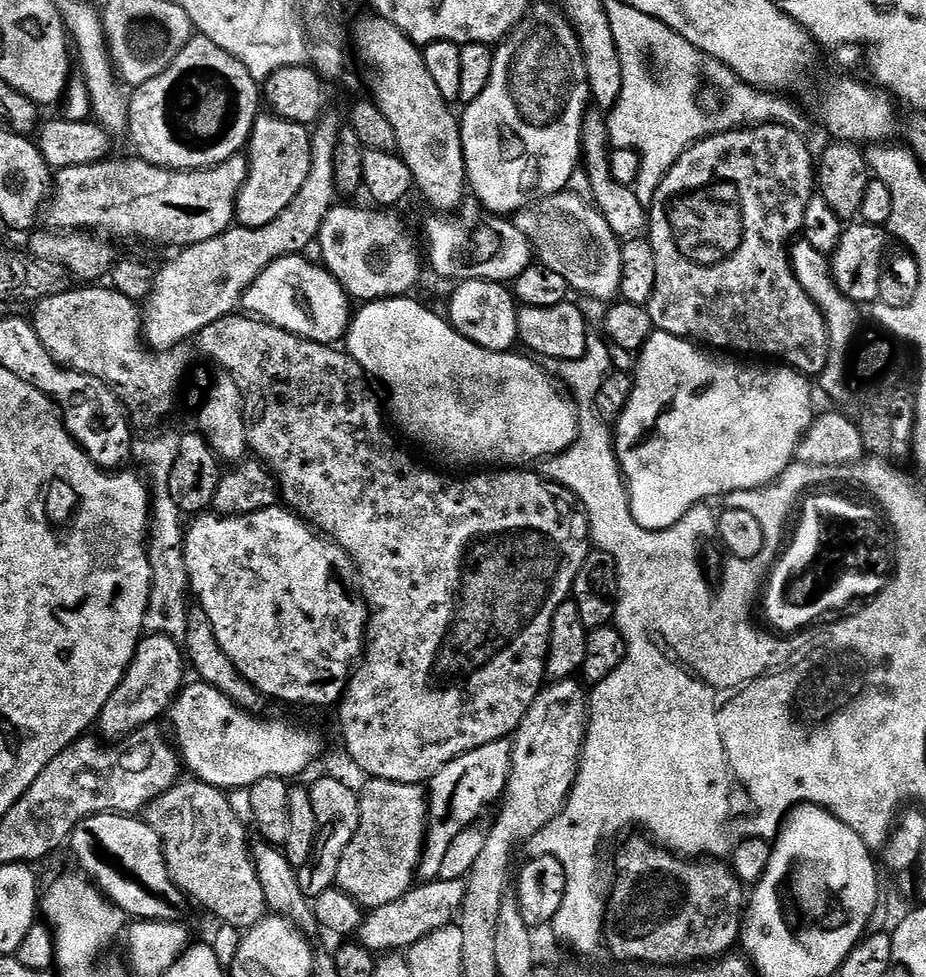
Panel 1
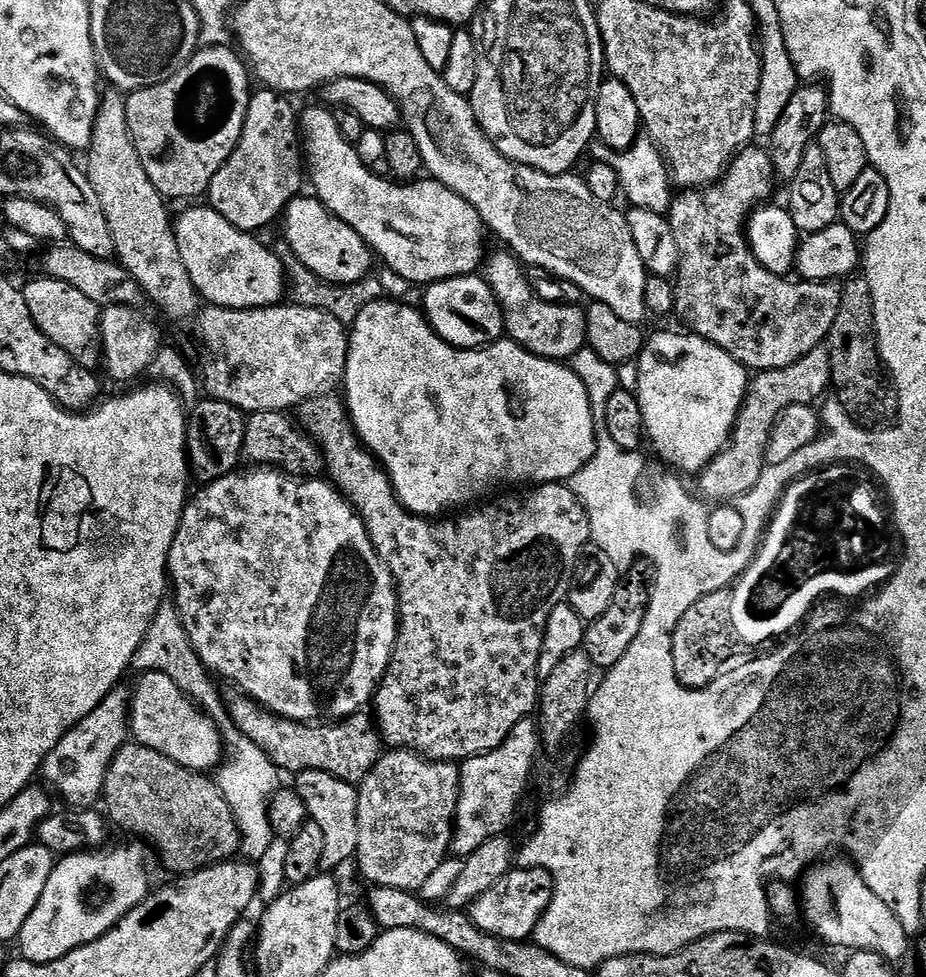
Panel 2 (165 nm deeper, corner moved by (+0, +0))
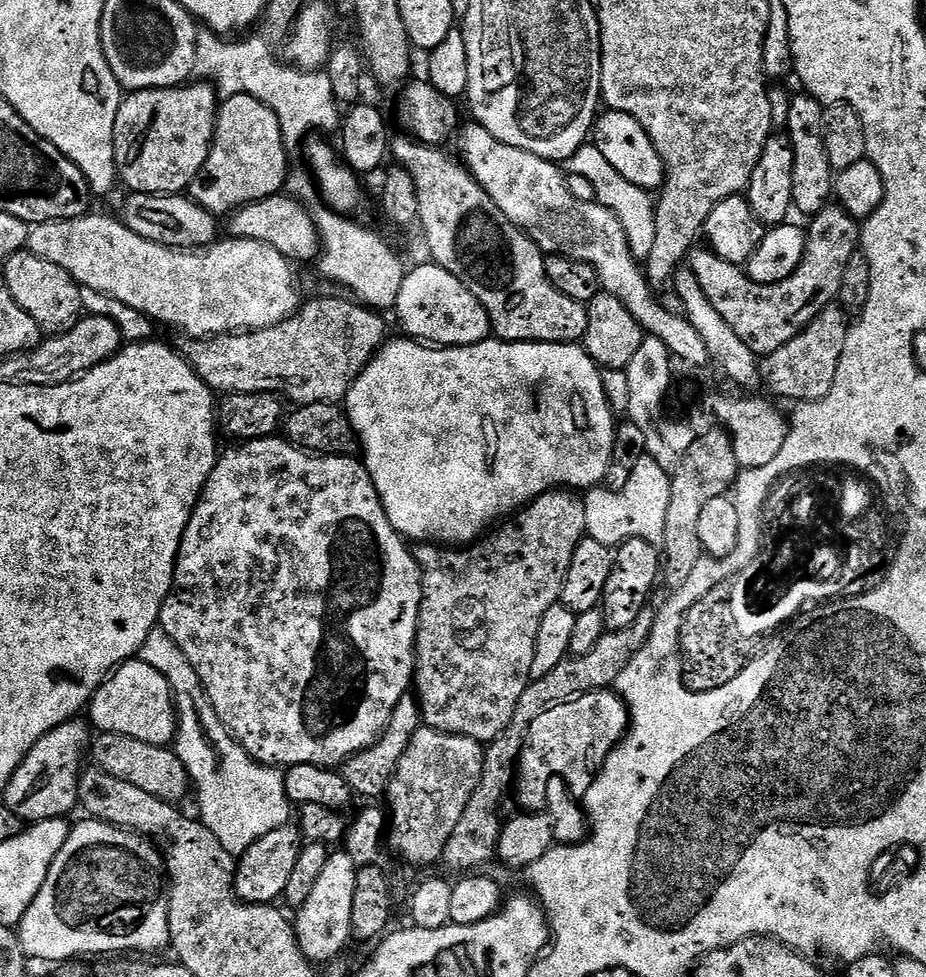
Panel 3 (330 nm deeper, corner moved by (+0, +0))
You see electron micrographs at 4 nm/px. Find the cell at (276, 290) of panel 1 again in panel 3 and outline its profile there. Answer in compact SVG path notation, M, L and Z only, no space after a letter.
M133 192L124 204L123 224L150 242L174 249L201 249L217 239L217 217L198 206L184 194L149 196L146 192Z

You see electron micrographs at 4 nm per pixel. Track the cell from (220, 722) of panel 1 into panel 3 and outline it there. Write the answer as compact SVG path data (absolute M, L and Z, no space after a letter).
M139 658L128 660L120 665L98 691L92 696L92 703L86 709L92 715L90 724L97 733L113 732L130 738L138 738L138 742L168 746L176 738L176 721L178 719L172 698L172 691L154 670L154 666L146 666Z

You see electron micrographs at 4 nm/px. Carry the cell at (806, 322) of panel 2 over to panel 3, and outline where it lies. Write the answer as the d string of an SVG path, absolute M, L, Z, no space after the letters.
M842 207L825 208L811 217L809 224L812 225L806 228L808 241L798 270L777 284L755 284L741 265L726 262L707 246L697 247L687 257L687 267L692 269L694 278L698 278L706 298L710 298L710 306L726 318L730 330L734 330L758 358L786 346L790 338L797 336L823 308L839 297L842 274L846 274L850 258L860 248L861 225Z

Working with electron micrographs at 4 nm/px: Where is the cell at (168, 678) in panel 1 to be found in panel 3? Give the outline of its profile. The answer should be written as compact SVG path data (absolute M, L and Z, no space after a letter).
M73 718L62 726L50 730L50 734L46 734L39 740L30 750L30 754L26 754L26 758L20 763L18 770L14 770L6 790L2 793L2 802L10 810L14 810L14 814L18 814L18 818L22 818L25 822L59 820L67 817L69 815L67 812L77 811L80 803L80 774L85 767L84 756L86 760L86 753L94 739L93 729L85 721L84 725L82 721L83 719Z

